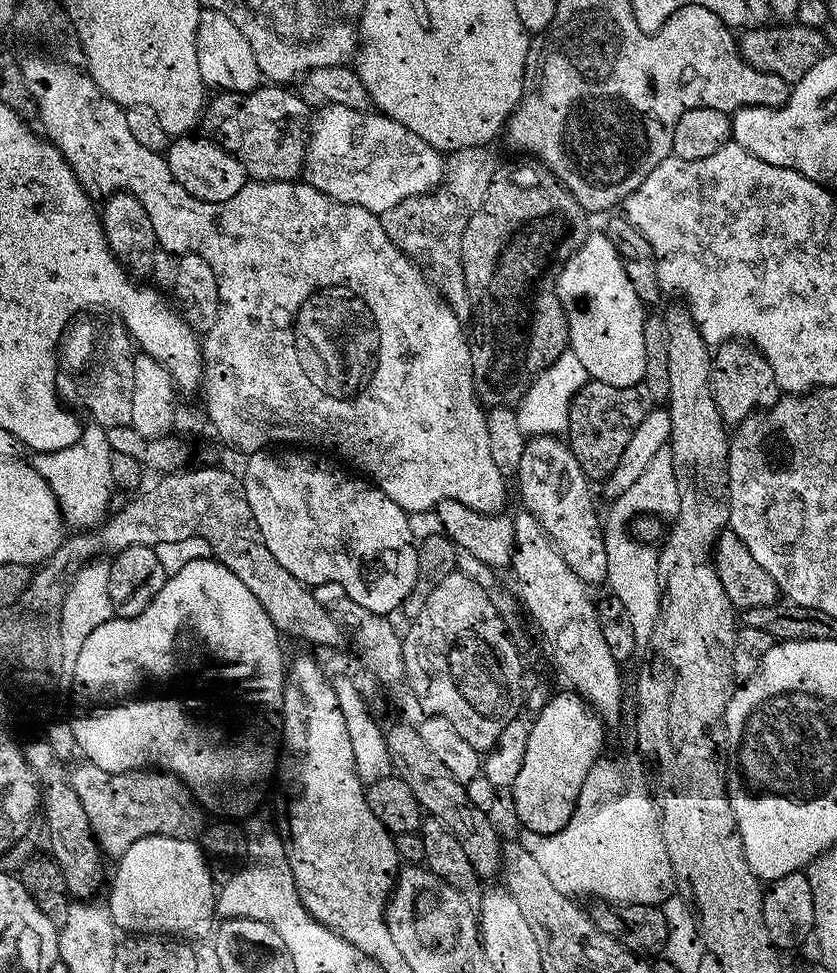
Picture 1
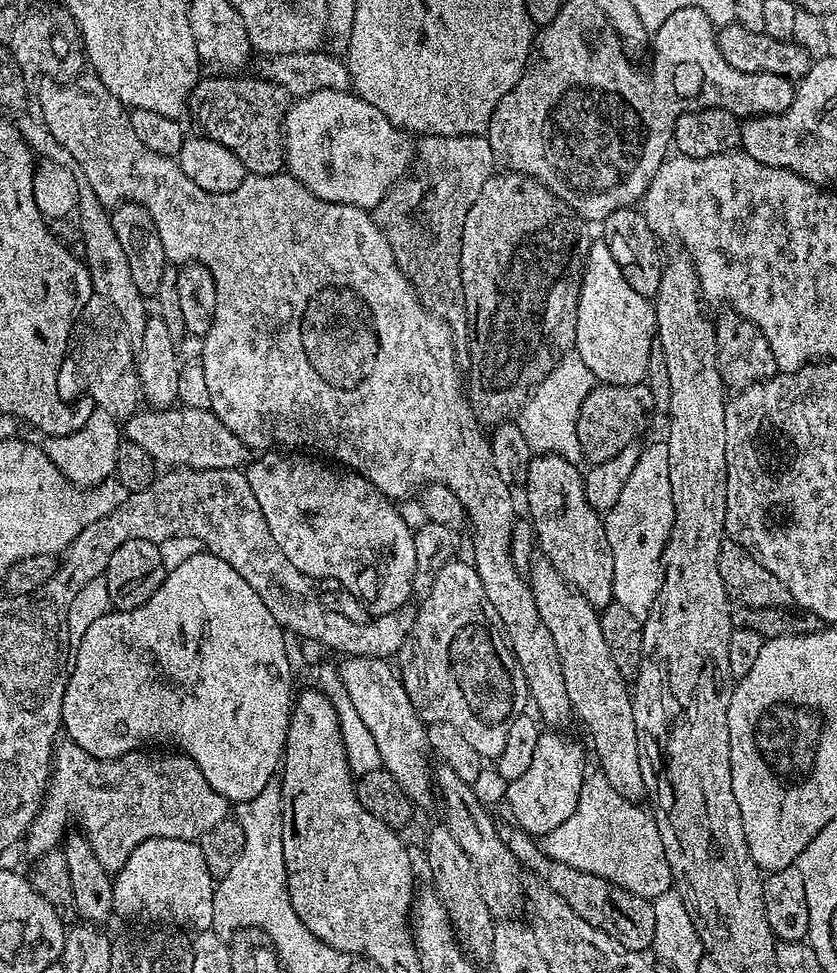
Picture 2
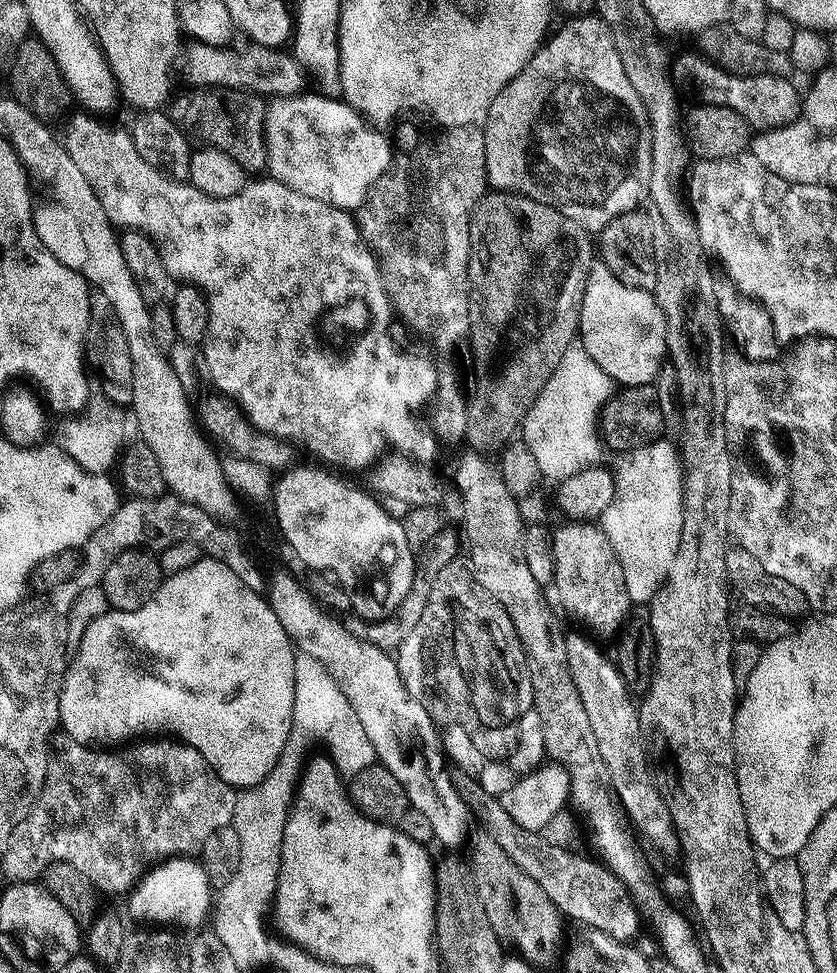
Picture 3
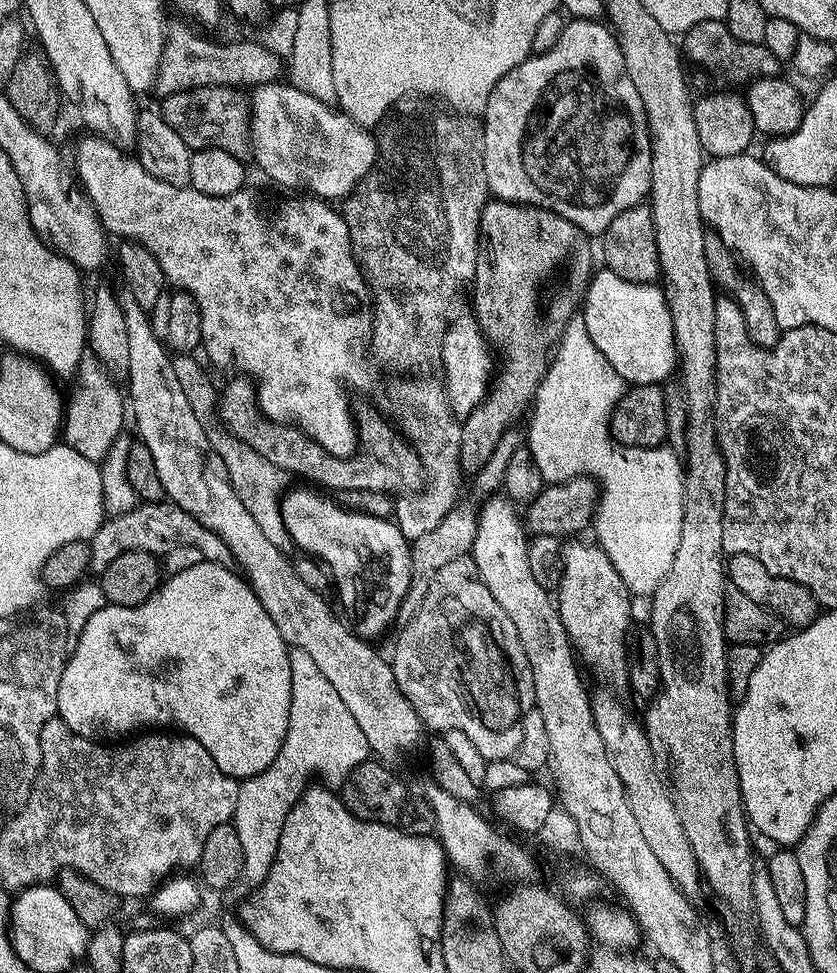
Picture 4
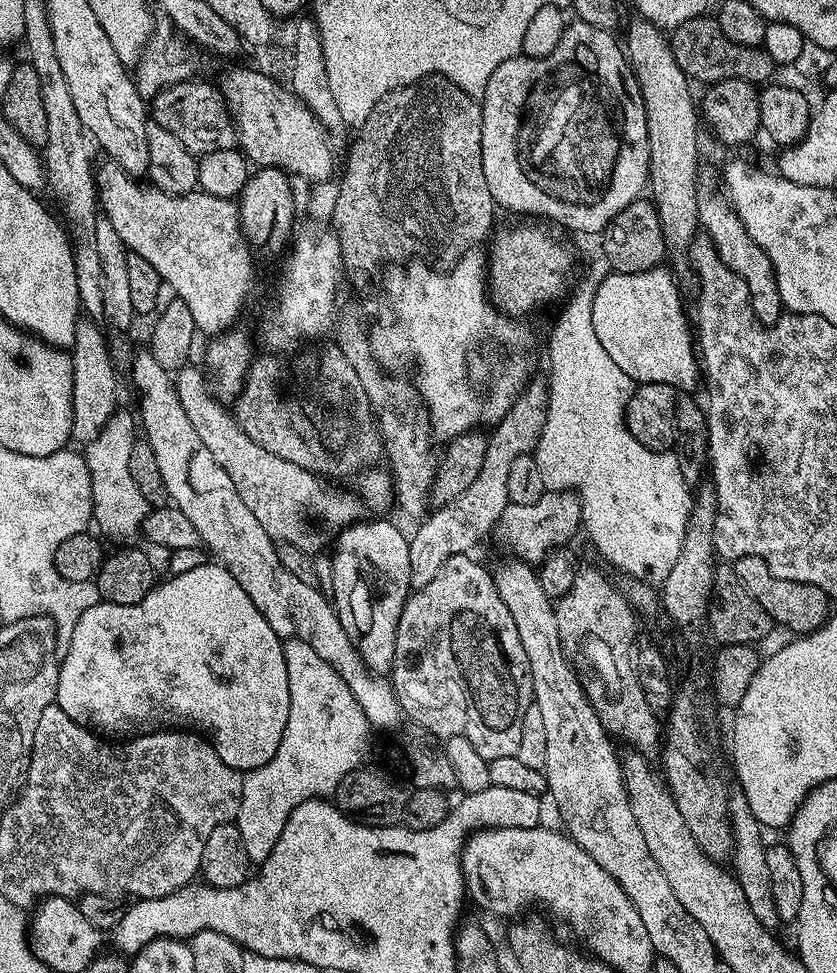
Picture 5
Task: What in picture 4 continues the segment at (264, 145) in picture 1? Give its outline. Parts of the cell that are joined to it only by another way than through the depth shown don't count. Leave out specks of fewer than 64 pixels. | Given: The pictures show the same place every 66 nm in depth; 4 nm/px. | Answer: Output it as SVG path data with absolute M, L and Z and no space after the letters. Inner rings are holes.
M223 86L187 88L163 97L162 104L166 122L178 130L178 138L188 148L217 148L241 158L252 152L252 117L243 91Z

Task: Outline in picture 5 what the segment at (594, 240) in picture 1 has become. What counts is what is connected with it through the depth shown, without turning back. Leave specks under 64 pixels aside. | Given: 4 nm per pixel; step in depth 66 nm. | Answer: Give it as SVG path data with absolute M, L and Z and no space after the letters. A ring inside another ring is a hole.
M664 266L641 272L609 271L594 294L592 313L598 342L637 385L662 382L688 394L696 383L701 383L702 368L694 347L690 316L684 313L684 300L675 278Z

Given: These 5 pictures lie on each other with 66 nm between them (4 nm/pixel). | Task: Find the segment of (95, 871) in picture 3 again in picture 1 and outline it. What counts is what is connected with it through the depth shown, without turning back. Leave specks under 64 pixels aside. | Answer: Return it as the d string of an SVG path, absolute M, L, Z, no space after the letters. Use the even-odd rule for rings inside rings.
M80 762L76 769L71 769L70 779L78 802L82 802L82 810L92 823L92 835L105 857L118 858L126 854L138 838L173 836L190 840L201 835L205 813L192 793L170 772L141 770L114 774Z

